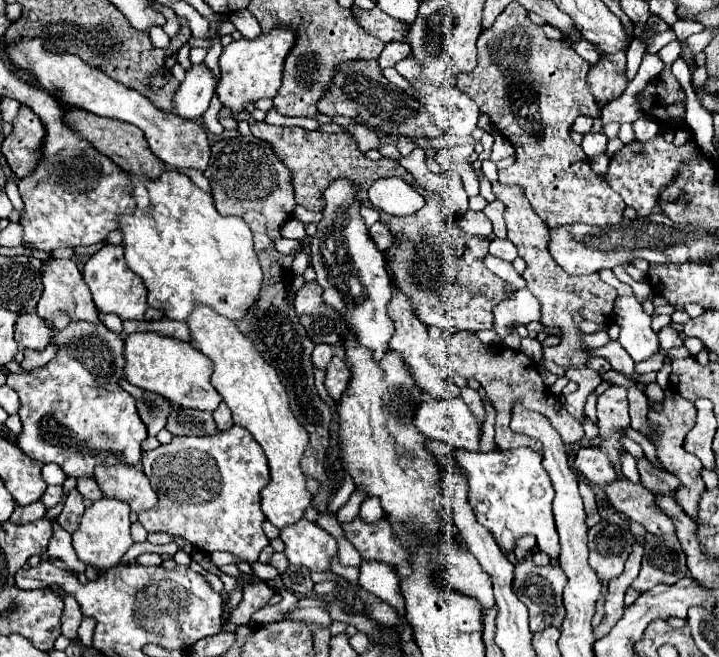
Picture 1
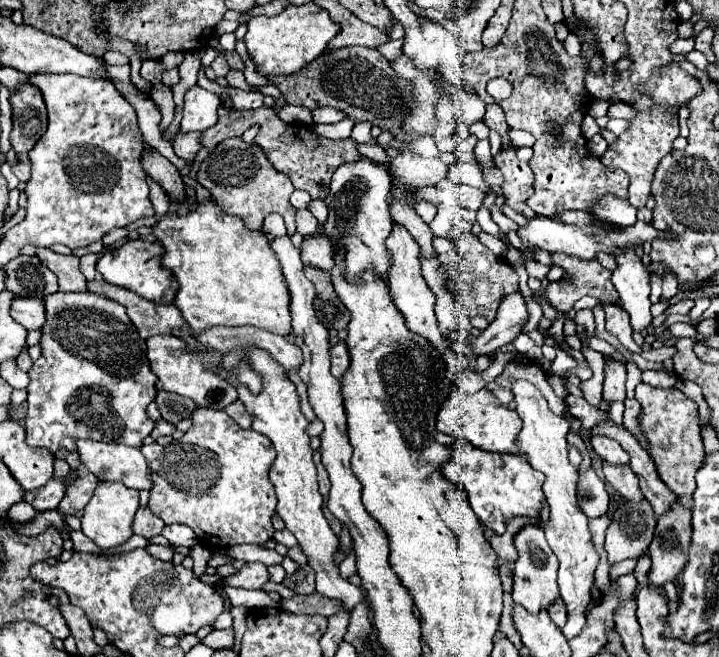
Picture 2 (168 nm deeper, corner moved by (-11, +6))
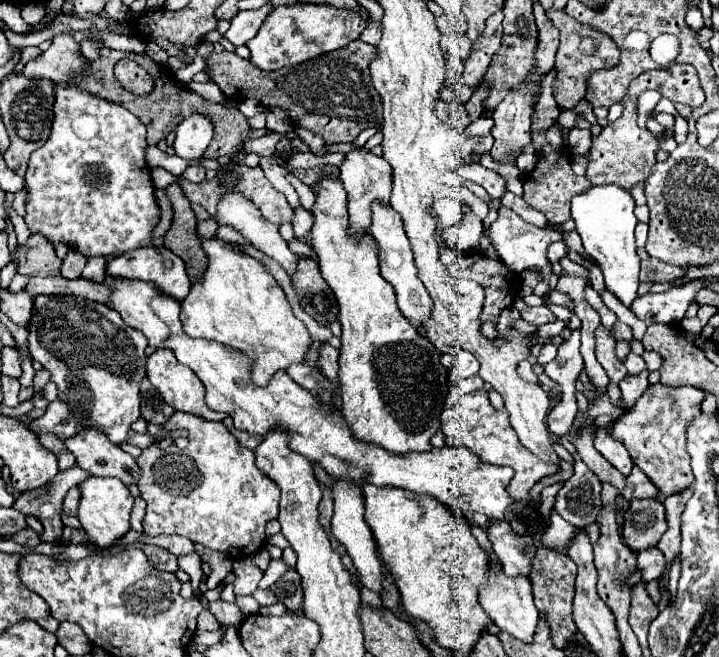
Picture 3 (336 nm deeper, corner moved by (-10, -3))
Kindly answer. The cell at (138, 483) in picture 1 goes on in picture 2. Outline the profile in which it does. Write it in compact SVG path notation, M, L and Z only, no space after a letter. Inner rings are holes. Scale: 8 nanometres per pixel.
M79 440L79 454L89 472L101 482L121 482L127 488L151 490L153 480L141 450L123 444Z

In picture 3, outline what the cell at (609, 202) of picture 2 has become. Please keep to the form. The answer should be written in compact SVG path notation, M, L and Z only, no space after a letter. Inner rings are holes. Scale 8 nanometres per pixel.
M592 185L584 193L572 197L572 219L576 223L576 231L582 237L584 251L598 261L606 289L612 291L624 305L632 305L638 297L638 273L640 273L640 259L636 255L634 243L634 227L638 223L634 215L634 199L628 191L620 185Z

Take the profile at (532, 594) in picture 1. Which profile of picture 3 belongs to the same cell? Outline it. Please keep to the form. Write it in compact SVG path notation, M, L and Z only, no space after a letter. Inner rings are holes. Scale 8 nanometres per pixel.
M490 521L486 535L508 577L530 575L530 557L536 549L530 535L516 535L508 521Z

